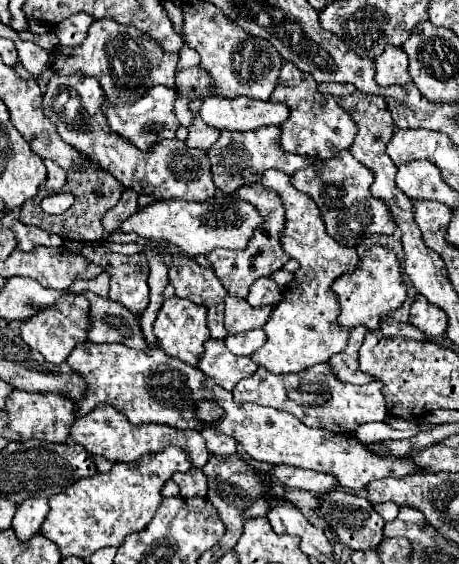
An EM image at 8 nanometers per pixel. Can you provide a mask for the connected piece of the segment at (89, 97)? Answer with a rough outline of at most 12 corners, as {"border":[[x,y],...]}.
{"border":[[53,76],[43,112],[123,186],[157,200],[215,196],[185,142],[115,134],[95,78]]}

